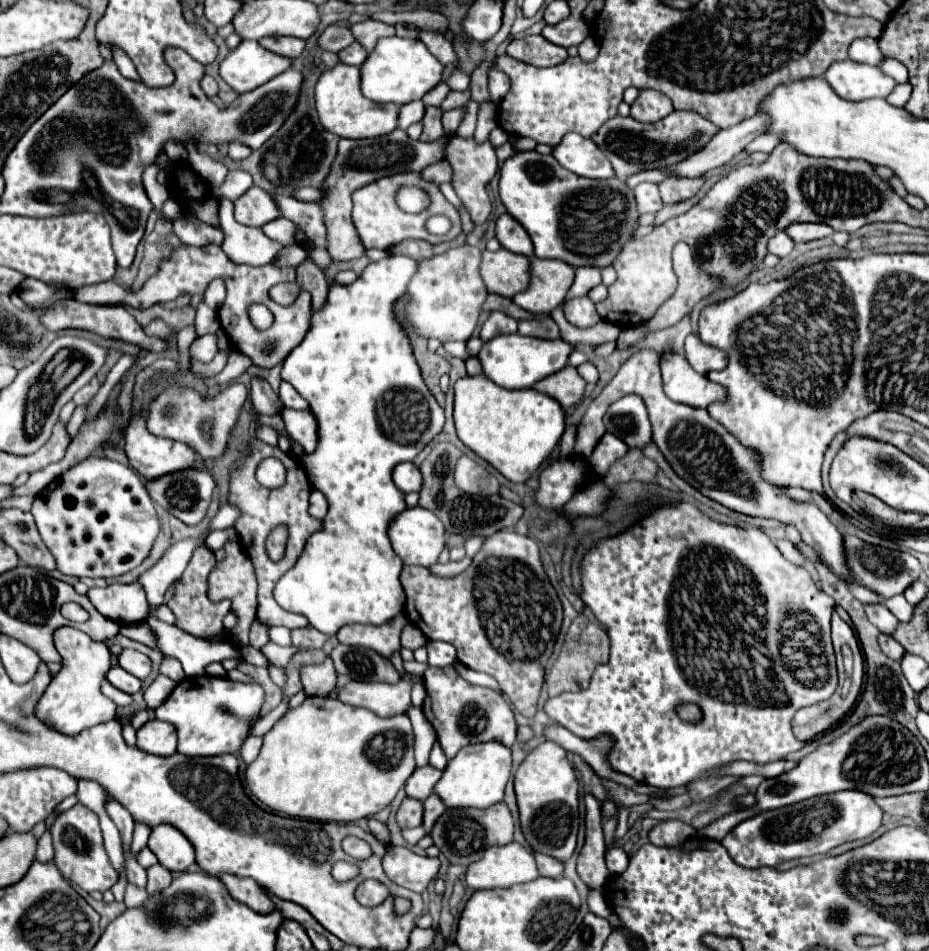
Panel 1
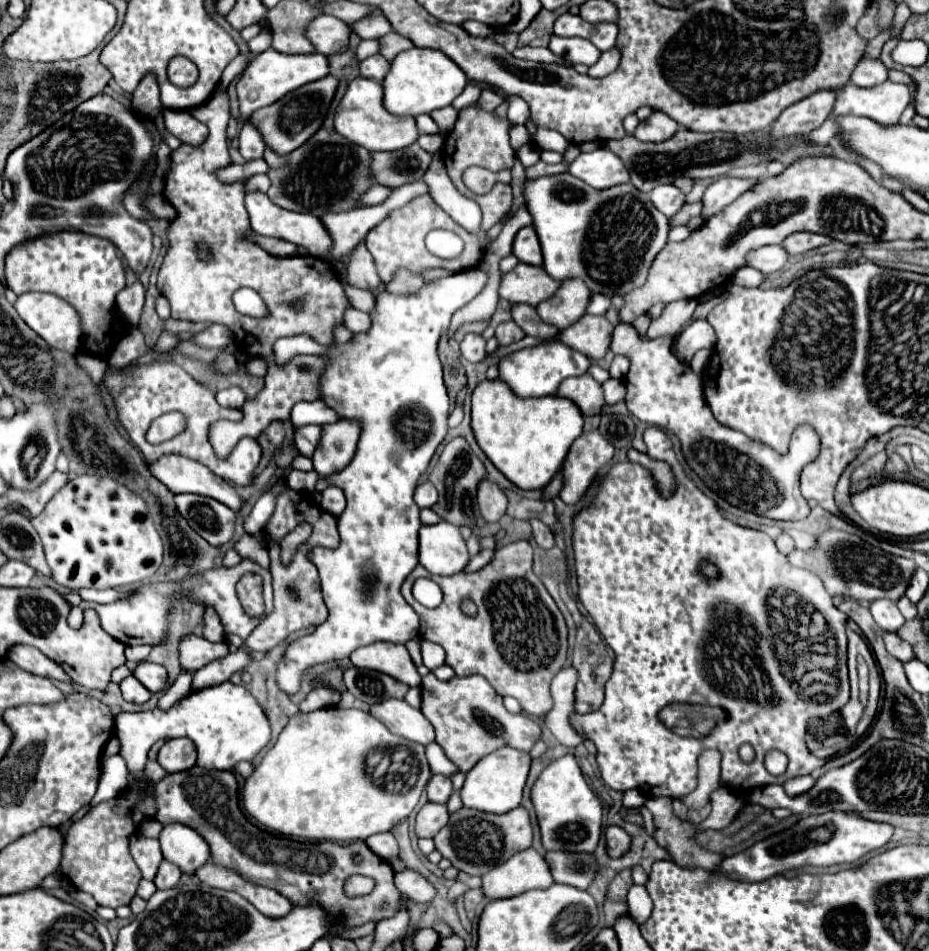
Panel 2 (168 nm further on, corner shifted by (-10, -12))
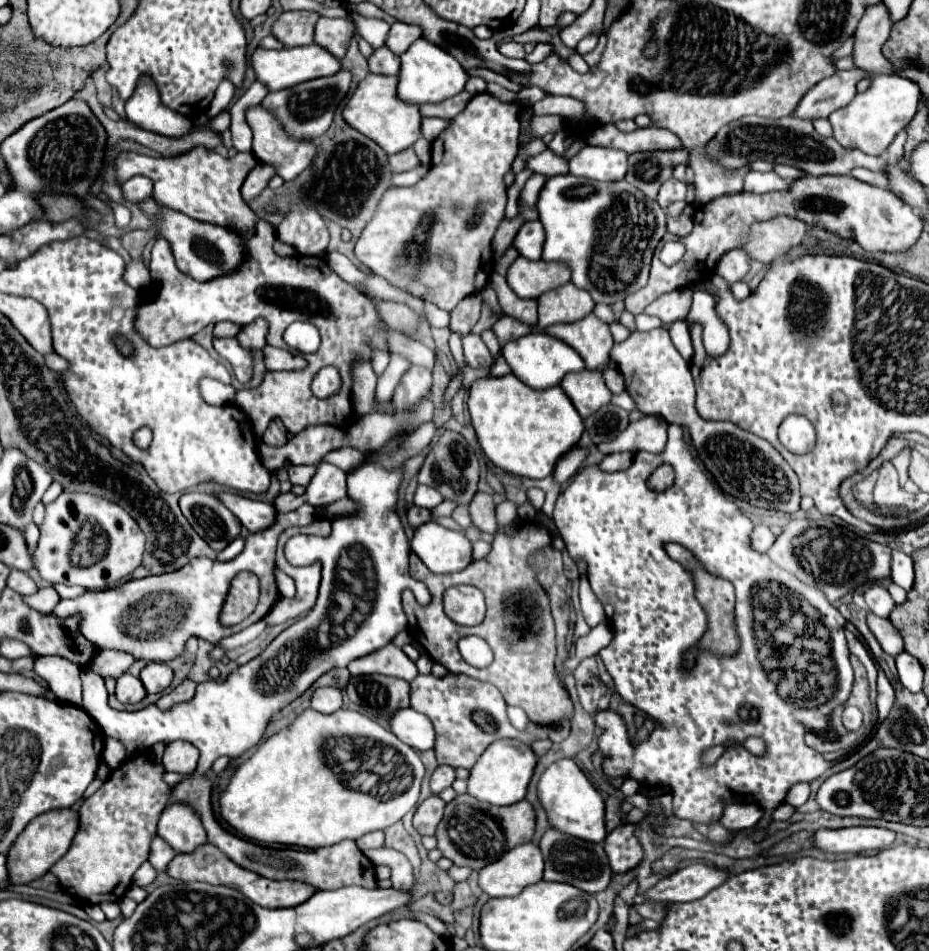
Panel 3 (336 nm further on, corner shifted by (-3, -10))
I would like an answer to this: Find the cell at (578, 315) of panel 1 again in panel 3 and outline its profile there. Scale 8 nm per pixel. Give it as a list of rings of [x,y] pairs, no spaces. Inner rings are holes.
[[[593,313],[581,321],[545,329],[545,333],[555,335],[571,345],[583,357],[587,369],[599,369],[609,361],[613,337],[609,333],[609,325],[599,321]]]

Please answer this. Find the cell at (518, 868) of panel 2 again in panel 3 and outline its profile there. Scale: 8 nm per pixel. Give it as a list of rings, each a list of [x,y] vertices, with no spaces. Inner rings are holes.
[[[525,843],[513,847],[499,861],[479,871],[479,887],[489,897],[519,895],[527,885],[541,881],[543,857],[537,845]]]

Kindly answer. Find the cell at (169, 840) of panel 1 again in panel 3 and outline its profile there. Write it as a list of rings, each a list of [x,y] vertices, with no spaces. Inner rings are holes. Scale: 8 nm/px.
[[[171,801],[161,813],[157,833],[171,843],[177,853],[191,853],[195,847],[207,843],[201,817],[187,803]]]

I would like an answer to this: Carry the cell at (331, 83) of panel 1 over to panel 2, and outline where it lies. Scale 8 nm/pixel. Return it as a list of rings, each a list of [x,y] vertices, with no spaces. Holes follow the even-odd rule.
[[[356,77],[348,83],[346,93],[336,107],[334,129],[348,141],[354,141],[356,145],[368,151],[404,149],[406,145],[412,145],[420,135],[416,129],[414,117],[398,117],[388,113],[382,105],[382,85],[378,81],[364,79],[364,77]]]

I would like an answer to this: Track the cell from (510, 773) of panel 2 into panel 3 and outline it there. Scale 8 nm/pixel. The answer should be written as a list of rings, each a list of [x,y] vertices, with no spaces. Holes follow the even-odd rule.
[[[499,739],[491,743],[491,747],[487,747],[487,751],[479,757],[475,767],[471,769],[471,777],[467,781],[467,793],[495,805],[513,805],[525,799],[527,785],[533,777],[535,765],[537,755],[529,745],[525,745],[519,739]]]

